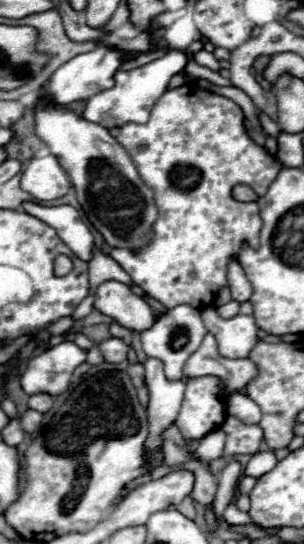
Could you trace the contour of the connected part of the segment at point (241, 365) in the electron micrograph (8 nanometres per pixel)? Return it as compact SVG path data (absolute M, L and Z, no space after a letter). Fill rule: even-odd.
M206 335L198 351L188 359L184 367L184 375L188 379L196 379L202 375L214 375L220 381L220 397L228 399L234 393L240 393L254 375L258 375L258 367L250 359L228 359L218 355L218 343L214 335Z

